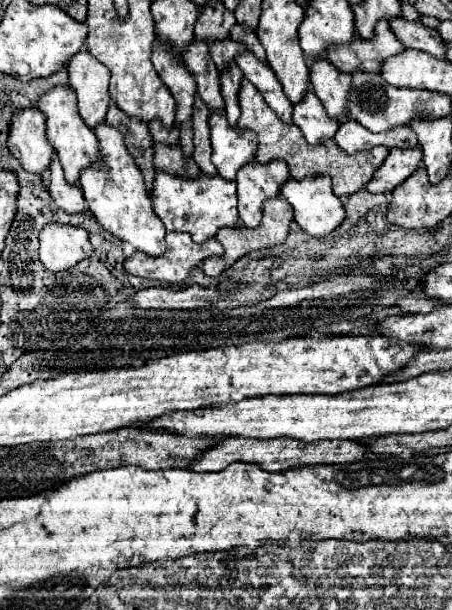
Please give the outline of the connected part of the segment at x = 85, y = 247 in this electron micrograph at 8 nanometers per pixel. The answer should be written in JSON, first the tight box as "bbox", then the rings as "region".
{"bbox":[39,225,93,271],"region":[[[45,225],[41,235],[39,259],[49,271],[65,271],[75,267],[79,261],[93,255],[89,233],[81,227],[69,225]]]}

